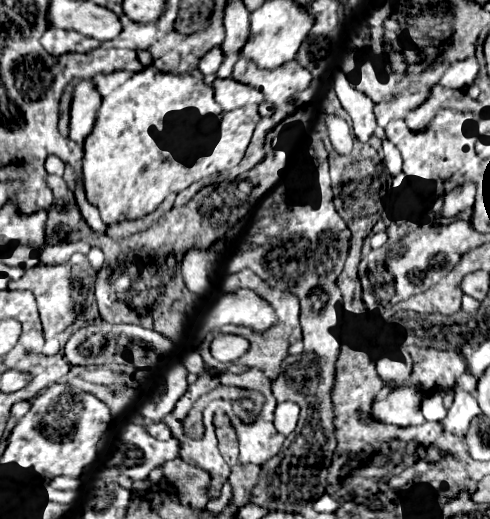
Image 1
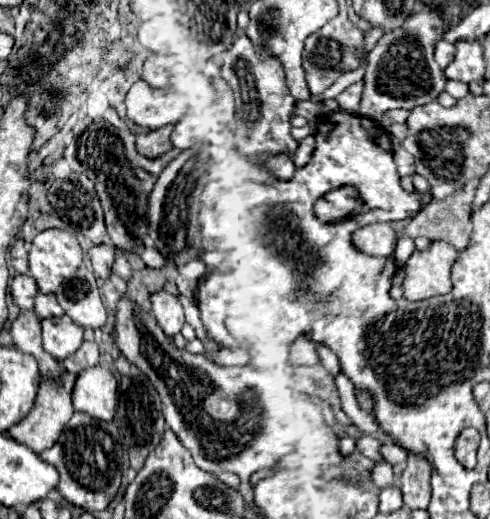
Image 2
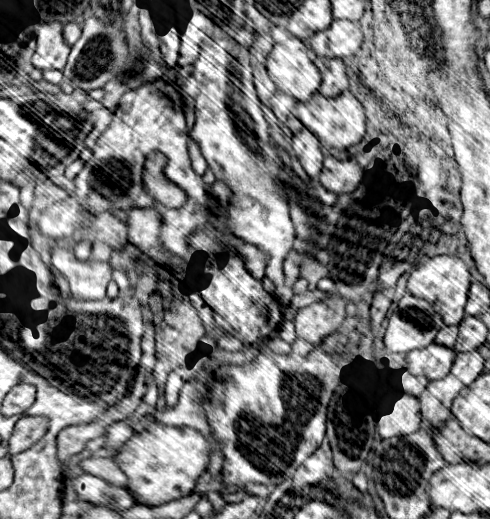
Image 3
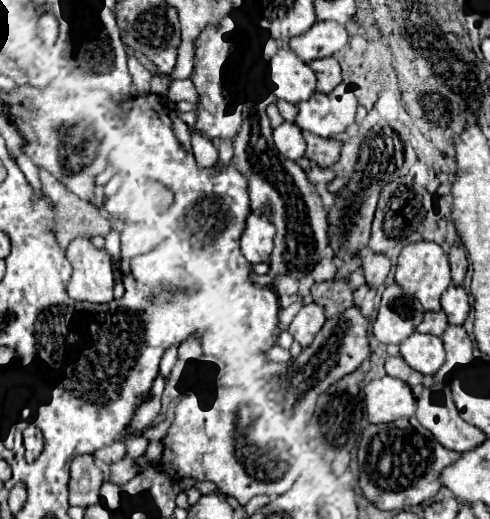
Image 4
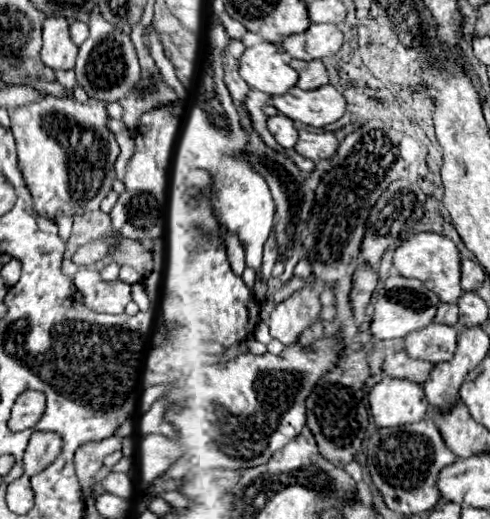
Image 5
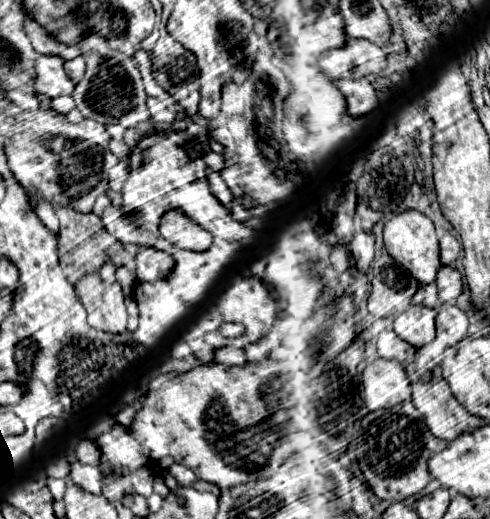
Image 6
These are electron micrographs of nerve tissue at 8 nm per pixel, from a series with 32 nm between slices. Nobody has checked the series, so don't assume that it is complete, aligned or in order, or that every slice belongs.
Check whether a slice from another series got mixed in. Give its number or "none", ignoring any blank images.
1

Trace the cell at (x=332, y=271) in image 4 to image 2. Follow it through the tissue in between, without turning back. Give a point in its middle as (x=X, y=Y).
(x=149, y=256)

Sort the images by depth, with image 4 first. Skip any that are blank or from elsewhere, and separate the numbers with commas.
4, 2, 6, 5, 3

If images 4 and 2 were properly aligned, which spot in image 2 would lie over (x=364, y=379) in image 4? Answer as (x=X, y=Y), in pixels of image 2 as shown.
(x=117, y=370)

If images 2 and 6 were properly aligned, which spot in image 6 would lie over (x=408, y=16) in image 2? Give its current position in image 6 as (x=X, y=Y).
(x=107, y=33)

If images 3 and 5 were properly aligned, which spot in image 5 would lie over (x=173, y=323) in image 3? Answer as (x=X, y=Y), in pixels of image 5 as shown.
(x=160, y=346)

